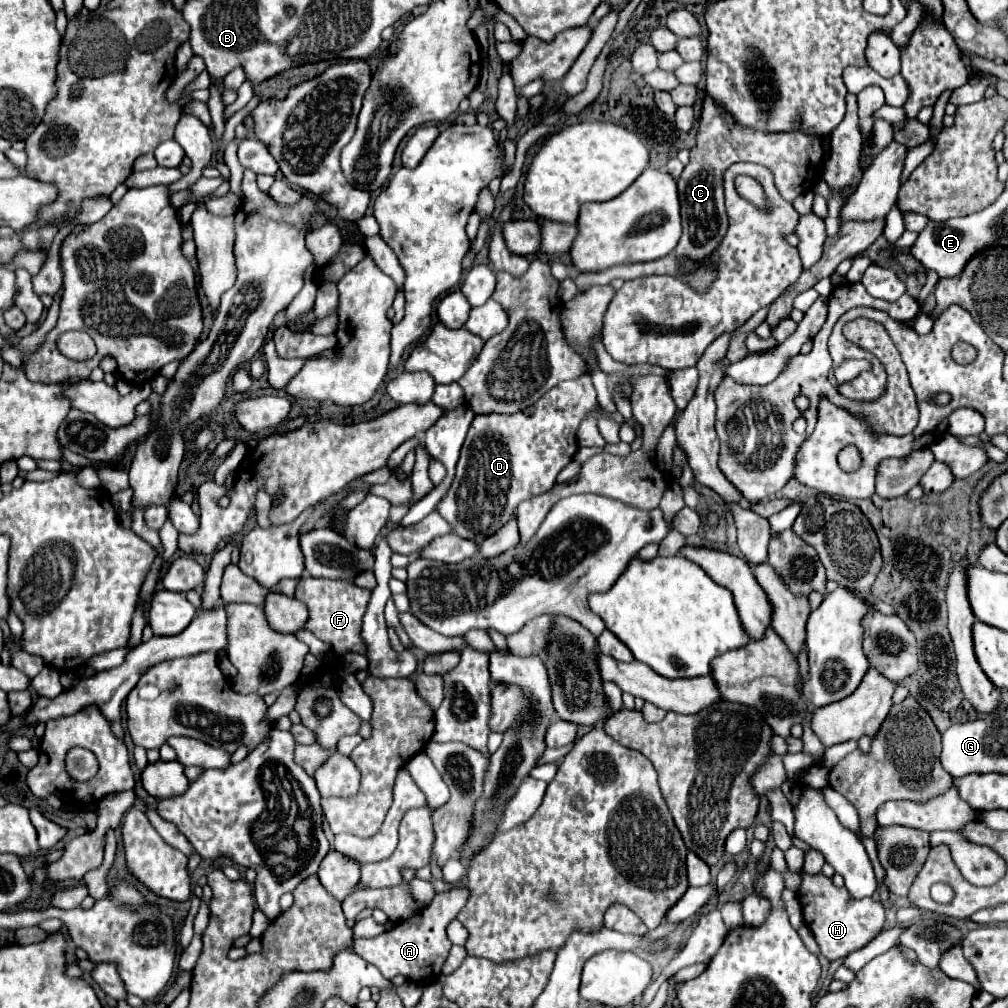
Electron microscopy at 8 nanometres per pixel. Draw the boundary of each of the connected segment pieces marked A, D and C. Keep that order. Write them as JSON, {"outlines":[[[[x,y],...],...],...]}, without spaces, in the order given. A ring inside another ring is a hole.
{"outlines":[[[[468,888],[436,894],[428,906],[418,910],[408,920],[396,924],[390,932],[378,934],[374,938],[356,938],[354,950],[366,962],[374,964],[380,970],[380,974],[386,978],[402,974],[408,980],[418,982],[418,984],[434,982],[440,976],[440,968],[450,952],[450,940],[446,936],[446,926],[464,908],[464,902],[468,902],[468,898],[470,898]]],[[[586,374],[560,382],[536,404],[516,414],[478,414],[460,450],[456,478],[436,512],[448,520],[454,534],[480,546],[488,534],[496,534],[500,526],[516,518],[520,502],[544,494],[556,484],[558,472],[572,462],[578,450],[576,430],[580,420],[596,406],[596,390]]],[[[706,94],[702,100],[702,112],[700,112],[700,126],[696,134],[696,146],[690,150],[690,162],[684,166],[678,182],[678,196],[680,196],[680,212],[682,212],[682,236],[678,246],[664,258],[654,262],[640,262],[640,264],[622,264],[608,268],[604,272],[584,272],[576,276],[576,286],[580,292],[610,284],[614,278],[632,280],[642,278],[648,274],[674,274],[674,278],[682,278],[688,282],[694,290],[704,290],[712,278],[716,278],[716,266],[712,266],[712,254],[724,240],[724,234],[728,232],[728,216],[724,208],[724,188],[722,188],[722,174],[728,166],[734,162],[756,162],[772,170],[774,184],[778,184],[778,192],[788,200],[794,202],[804,188],[804,194],[810,192],[820,180],[824,170],[824,144],[822,136],[818,134],[806,134],[800,126],[794,130],[784,132],[762,132],[756,128],[740,126],[736,120],[724,112],[722,106],[716,104],[716,100]],[[684,260],[694,262],[696,268],[690,272],[684,272]]]]}

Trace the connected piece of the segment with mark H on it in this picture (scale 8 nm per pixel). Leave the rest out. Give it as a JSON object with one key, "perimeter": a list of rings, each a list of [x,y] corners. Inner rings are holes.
{"perimeter":[[[824,874],[806,876],[802,878],[802,886],[798,890],[798,900],[802,904],[802,914],[806,926],[812,930],[820,954],[828,958],[828,962],[842,960],[848,954],[864,948],[868,942],[872,942],[882,930],[884,930],[884,906],[874,898],[862,898],[856,900],[848,894],[846,888],[836,888],[830,878]]]}

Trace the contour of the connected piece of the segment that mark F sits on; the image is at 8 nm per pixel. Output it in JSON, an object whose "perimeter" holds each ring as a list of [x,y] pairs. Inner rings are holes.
{"perimeter":[[[304,576],[298,584],[296,598],[308,606],[308,622],[304,624],[304,630],[312,632],[316,638],[330,644],[332,652],[338,656],[344,656],[348,652],[364,656],[364,640],[360,638],[360,626],[364,610],[368,606],[370,590],[360,588],[348,580],[326,580]]]}

